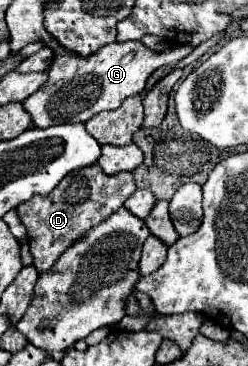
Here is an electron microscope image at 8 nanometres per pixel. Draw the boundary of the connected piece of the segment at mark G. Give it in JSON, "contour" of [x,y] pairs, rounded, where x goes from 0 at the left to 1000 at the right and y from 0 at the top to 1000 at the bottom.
{"contour":[[[464,112],[423,128],[399,128],[399,139],[383,139],[367,156],[278,145],[254,161],[222,167],[214,150],[214,172],[181,194],[198,216],[93,276],[101,303],[125,314],[133,342],[157,352],[238,336],[343,336],[407,303],[488,292],[512,265],[560,260],[625,189],[657,178],[698,178],[722,161],[754,156],[770,139],[770,128],[698,123],[673,139],[625,145],[593,134],[569,112]]]}

